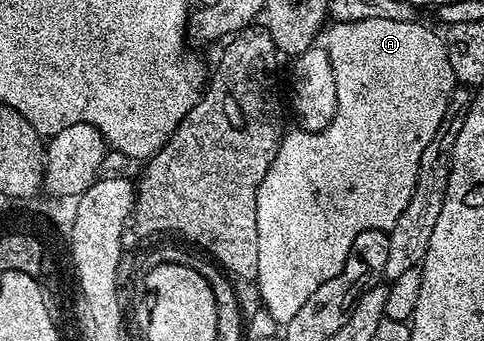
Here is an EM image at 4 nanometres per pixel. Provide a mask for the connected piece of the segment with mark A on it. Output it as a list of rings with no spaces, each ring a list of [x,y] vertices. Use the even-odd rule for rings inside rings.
[[[373,18],[351,23],[335,22],[329,28],[331,31],[328,50],[333,76],[336,79],[336,115],[332,119],[329,130],[344,130],[340,143],[336,145],[336,151],[338,151],[338,155],[349,153],[356,155],[358,167],[353,167],[354,175],[358,175],[358,169],[371,170],[374,173],[388,172],[402,175],[402,191],[398,191],[396,195],[394,195],[394,191],[390,191],[390,195],[382,195],[382,187],[370,187],[370,183],[366,183],[366,187],[354,187],[354,183],[346,183],[346,171],[348,170],[346,163],[330,163],[330,159],[322,159],[322,143],[310,143],[310,139],[302,139],[302,129],[287,130],[283,134],[282,144],[276,153],[276,161],[272,161],[268,173],[264,173],[264,181],[260,181],[260,189],[256,197],[256,229],[258,230],[258,252],[260,253],[256,286],[258,286],[259,293],[262,294],[261,306],[270,314],[271,320],[275,324],[285,325],[288,321],[292,321],[292,317],[296,317],[296,312],[303,307],[304,301],[308,301],[308,297],[312,297],[312,293],[316,293],[316,289],[320,289],[320,285],[324,285],[324,281],[332,281],[332,277],[336,277],[336,273],[340,273],[340,269],[344,269],[346,254],[348,249],[352,249],[352,241],[356,241],[356,233],[361,231],[389,232],[390,228],[396,225],[396,221],[400,221],[400,213],[404,213],[408,201],[412,201],[412,189],[416,185],[416,177],[420,169],[420,153],[424,153],[425,147],[436,137],[436,129],[440,129],[440,125],[444,121],[444,113],[448,109],[456,86],[452,65],[448,65],[445,38],[439,32],[437,35],[432,28],[425,27],[423,23],[422,21],[409,23],[408,21]]]

